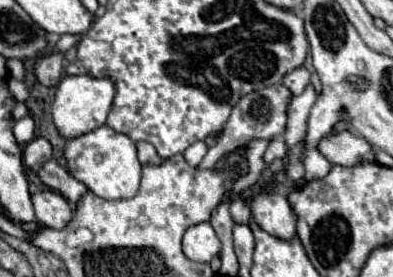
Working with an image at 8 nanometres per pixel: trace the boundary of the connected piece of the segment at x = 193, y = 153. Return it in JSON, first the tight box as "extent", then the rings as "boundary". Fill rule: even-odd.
{"extent":[183,140,207,168],"boundary":[[[199,140],[199,142],[191,144],[191,146],[183,152],[183,156],[185,156],[185,160],[187,160],[187,164],[189,164],[189,166],[195,166],[195,168],[197,168],[205,152],[207,152],[207,144],[205,144],[203,140]]]}

